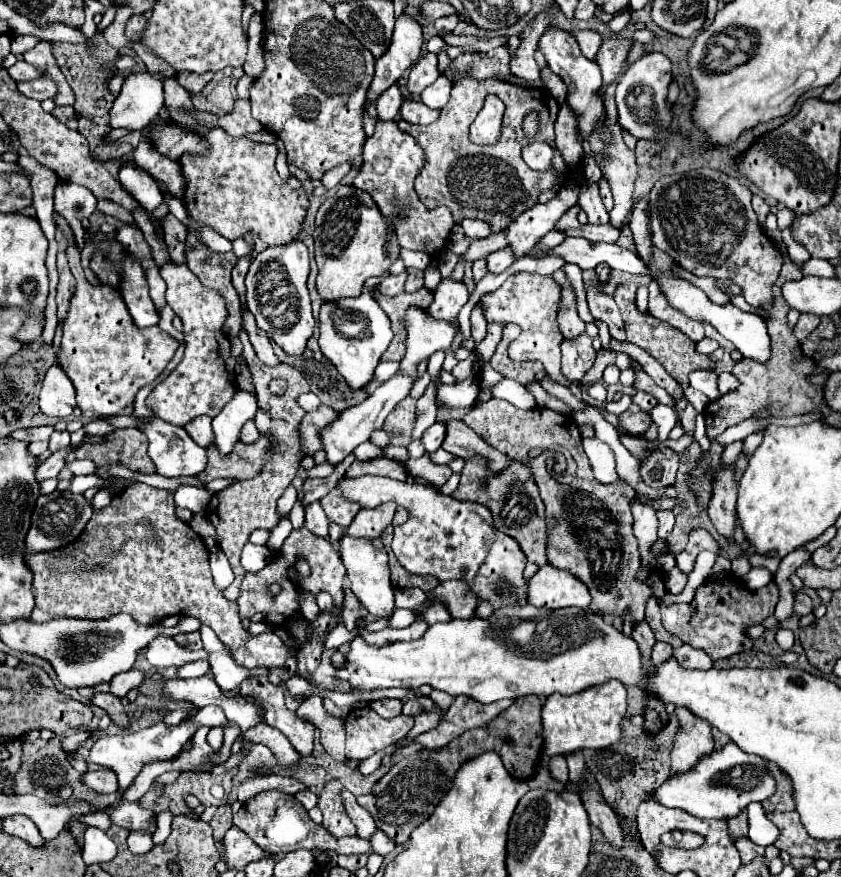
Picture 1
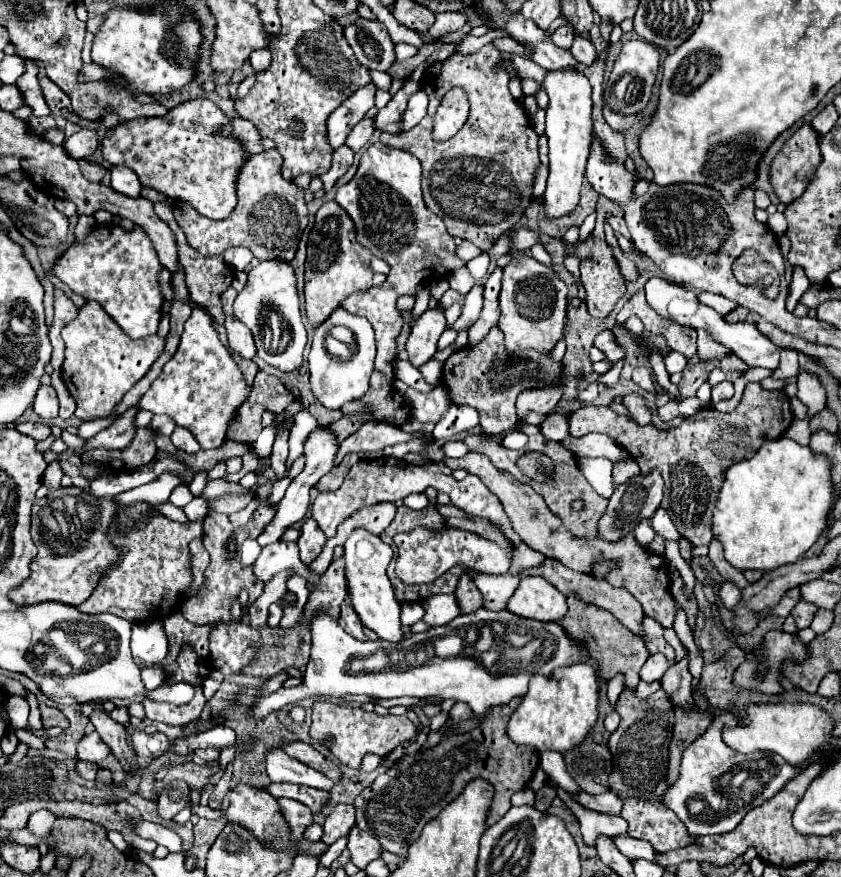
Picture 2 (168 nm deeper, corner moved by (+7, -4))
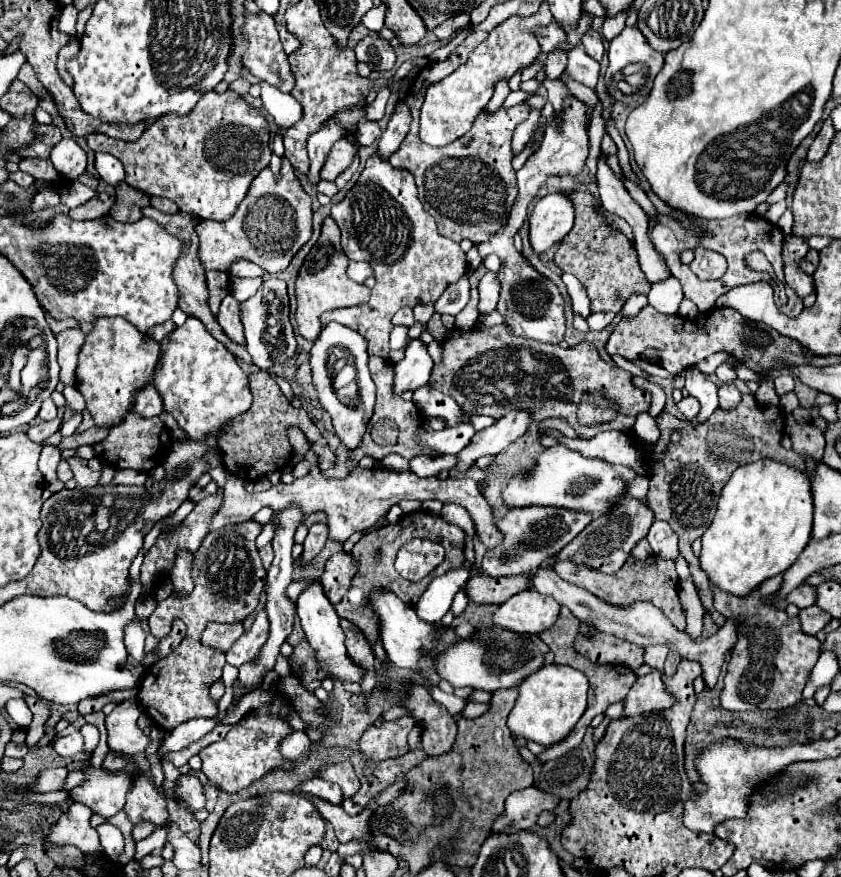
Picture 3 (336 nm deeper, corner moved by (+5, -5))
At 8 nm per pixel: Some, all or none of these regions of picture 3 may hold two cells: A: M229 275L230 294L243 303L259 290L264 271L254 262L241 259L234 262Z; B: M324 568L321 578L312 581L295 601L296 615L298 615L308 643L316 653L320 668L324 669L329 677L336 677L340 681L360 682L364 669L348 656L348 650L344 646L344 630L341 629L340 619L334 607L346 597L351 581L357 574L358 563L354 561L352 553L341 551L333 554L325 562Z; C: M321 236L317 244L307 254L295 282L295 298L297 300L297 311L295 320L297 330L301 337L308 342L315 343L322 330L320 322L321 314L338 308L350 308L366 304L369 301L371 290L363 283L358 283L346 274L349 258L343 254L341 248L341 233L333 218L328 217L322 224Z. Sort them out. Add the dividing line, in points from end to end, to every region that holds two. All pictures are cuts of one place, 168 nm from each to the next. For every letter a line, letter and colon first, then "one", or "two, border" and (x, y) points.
A: two, border (230, 277), (246, 277), (261, 278)
B: two, border (320, 579), (324, 594), (333, 605)
C: one

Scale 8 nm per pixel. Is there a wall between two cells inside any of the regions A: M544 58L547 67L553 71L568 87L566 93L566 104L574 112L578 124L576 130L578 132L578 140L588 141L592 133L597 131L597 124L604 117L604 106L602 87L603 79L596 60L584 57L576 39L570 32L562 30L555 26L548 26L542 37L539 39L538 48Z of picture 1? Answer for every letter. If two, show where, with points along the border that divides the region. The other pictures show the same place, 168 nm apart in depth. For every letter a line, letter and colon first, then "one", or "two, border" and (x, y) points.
A: one

